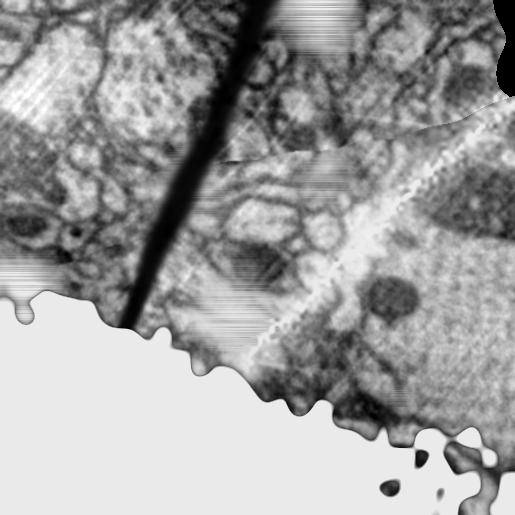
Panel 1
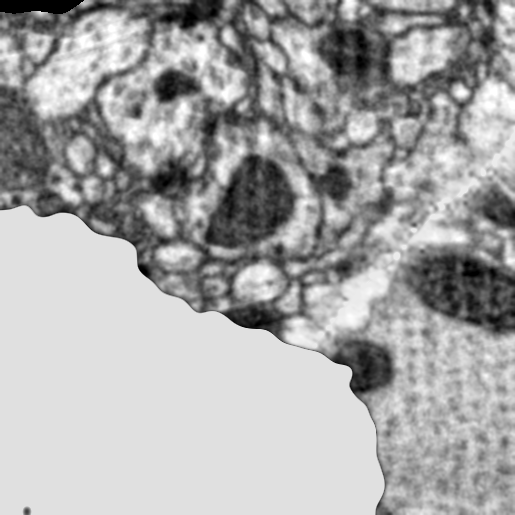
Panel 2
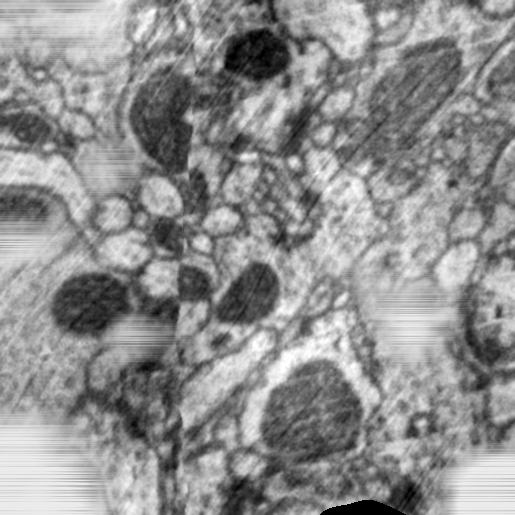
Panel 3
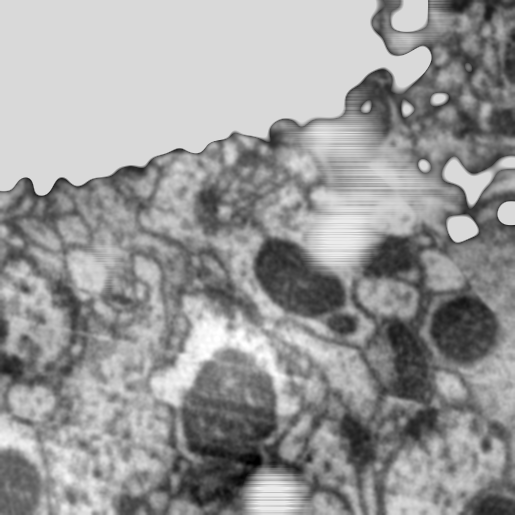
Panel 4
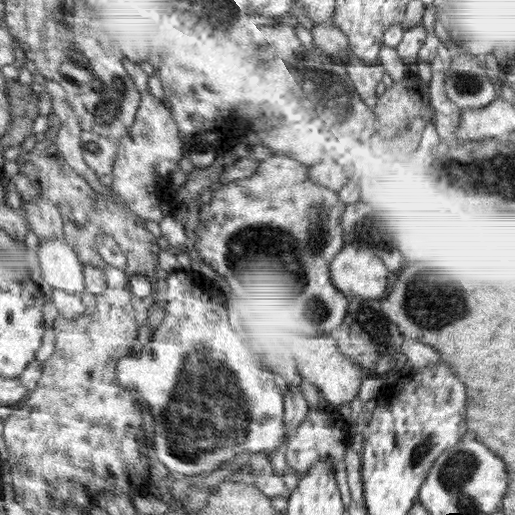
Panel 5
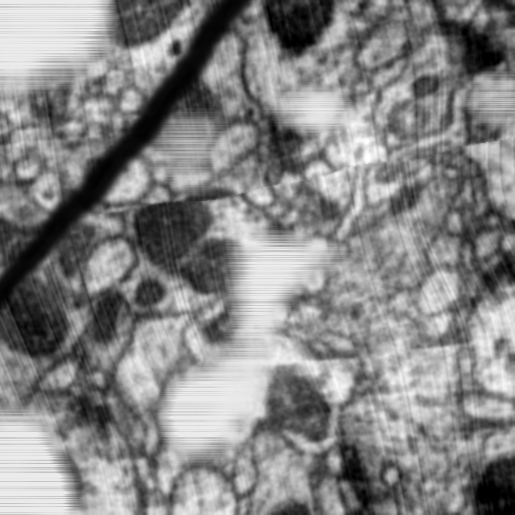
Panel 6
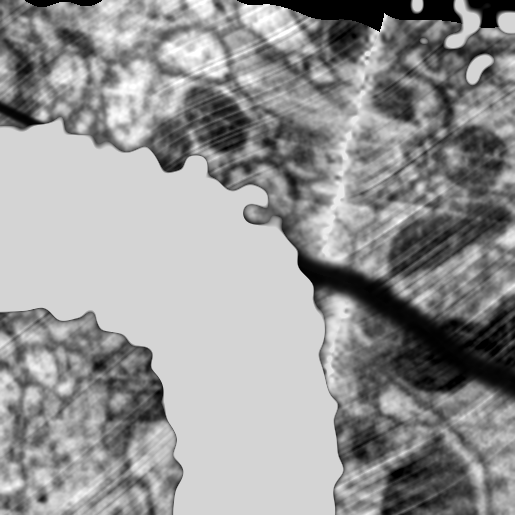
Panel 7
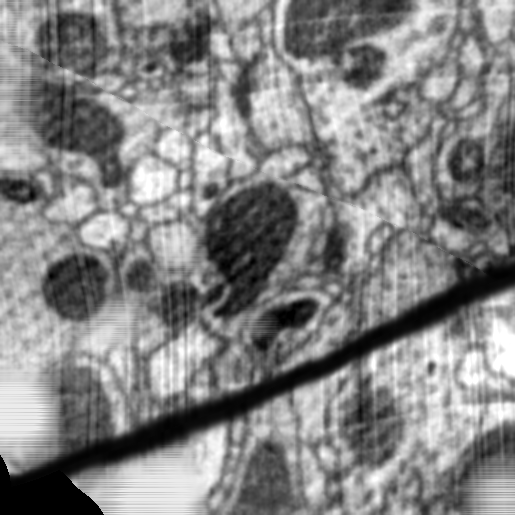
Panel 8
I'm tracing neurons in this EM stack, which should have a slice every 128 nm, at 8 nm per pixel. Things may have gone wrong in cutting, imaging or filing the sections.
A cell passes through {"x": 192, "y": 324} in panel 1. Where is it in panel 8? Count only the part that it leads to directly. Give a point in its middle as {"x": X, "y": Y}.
{"x": 170, "y": 369}

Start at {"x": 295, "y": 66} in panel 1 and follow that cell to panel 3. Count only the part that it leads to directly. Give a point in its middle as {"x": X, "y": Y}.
{"x": 95, "y": 97}

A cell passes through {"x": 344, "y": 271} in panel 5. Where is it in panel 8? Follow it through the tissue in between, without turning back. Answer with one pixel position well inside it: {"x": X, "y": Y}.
{"x": 172, "y": 244}

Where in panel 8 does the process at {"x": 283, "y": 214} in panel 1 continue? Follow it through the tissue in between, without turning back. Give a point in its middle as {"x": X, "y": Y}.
{"x": 151, "y": 180}

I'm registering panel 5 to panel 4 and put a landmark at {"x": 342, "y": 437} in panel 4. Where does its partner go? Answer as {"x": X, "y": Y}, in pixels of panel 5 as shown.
{"x": 323, "y": 429}

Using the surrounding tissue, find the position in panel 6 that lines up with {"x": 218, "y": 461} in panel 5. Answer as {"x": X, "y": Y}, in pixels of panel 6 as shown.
{"x": 291, "y": 440}

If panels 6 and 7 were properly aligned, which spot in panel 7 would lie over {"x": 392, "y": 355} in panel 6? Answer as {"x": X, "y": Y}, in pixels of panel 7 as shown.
{"x": 85, "y": 423}

